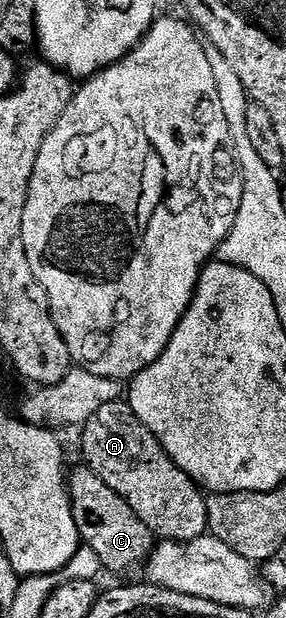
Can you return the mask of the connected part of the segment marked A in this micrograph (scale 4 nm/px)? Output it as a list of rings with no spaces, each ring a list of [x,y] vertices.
[[[126,400],[98,408],[93,417],[82,424],[81,432],[86,468],[92,469],[105,487],[113,487],[113,491],[133,507],[133,515],[137,515],[156,538],[185,542],[208,532],[204,490],[169,459],[165,447],[161,447],[153,431],[133,415],[133,407]]]

